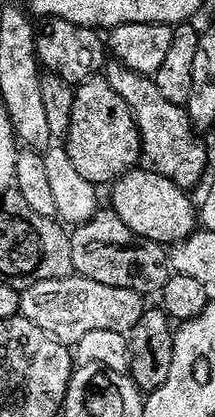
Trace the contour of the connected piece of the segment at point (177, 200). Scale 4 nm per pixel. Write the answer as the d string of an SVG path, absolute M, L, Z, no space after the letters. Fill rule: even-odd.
M141 166L133 167L127 173L122 174L116 182L112 183L111 209L117 214L121 222L131 228L133 233L145 237L158 244L167 246L170 244L184 241L188 235L192 234L197 228L197 208L192 204L187 196L188 191L171 181L169 177L163 176L152 168L144 168Z

